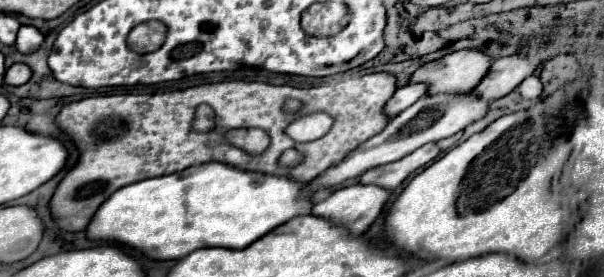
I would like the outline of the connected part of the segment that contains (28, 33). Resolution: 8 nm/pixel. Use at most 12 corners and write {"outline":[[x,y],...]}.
{"outline":[[24,25],[18,31],[16,49],[34,53],[44,35],[36,27]]}

